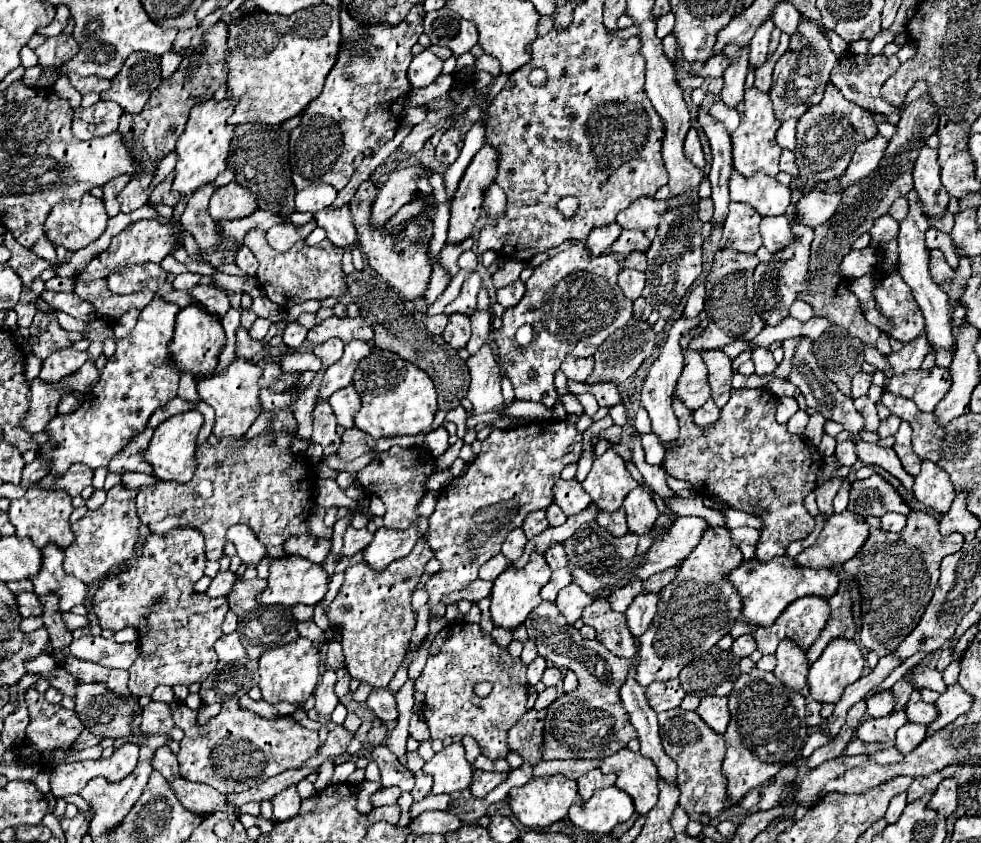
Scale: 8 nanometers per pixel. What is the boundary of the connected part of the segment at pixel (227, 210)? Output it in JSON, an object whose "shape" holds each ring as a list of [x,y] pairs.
{"shape":[[[237,182],[215,188],[209,202],[209,214],[213,220],[235,220],[249,216],[255,210],[257,198]]]}

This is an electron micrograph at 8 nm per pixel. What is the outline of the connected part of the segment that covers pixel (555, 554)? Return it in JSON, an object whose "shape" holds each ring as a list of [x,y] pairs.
{"shape":[[[555,544],[553,548],[549,548],[549,552],[545,552],[545,560],[551,570],[567,566],[567,556],[565,556],[565,550],[561,544]]]}

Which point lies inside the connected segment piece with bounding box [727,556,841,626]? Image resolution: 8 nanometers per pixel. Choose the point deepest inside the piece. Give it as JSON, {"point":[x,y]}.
{"point":[767,589]}

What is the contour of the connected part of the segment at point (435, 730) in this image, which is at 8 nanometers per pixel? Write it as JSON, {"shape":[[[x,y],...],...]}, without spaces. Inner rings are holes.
{"shape":[[[455,624],[441,652],[427,660],[421,678],[415,682],[415,690],[425,692],[427,696],[423,714],[431,738],[471,736],[487,758],[505,758],[509,752],[507,732],[527,712],[525,672],[527,666],[519,658],[511,658],[505,648],[499,648],[489,636],[485,636],[479,624]],[[483,680],[493,684],[487,698],[479,698],[473,692],[473,686]]]}

